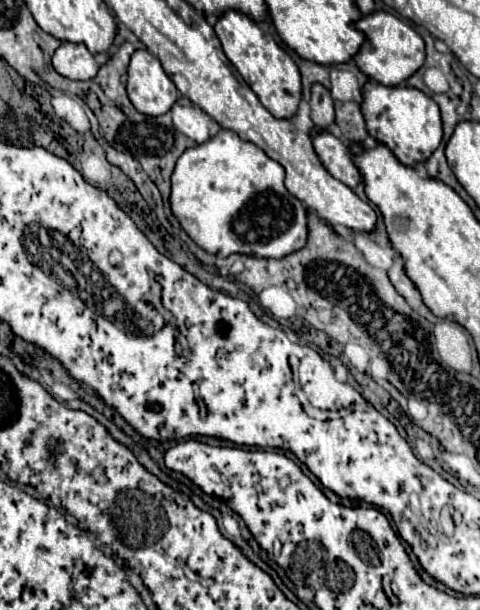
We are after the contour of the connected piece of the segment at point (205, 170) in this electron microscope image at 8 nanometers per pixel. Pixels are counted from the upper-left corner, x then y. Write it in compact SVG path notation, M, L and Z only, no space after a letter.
M220 130L214 138L188 148L178 158L172 174L170 204L184 232L214 256L248 254L260 258L282 258L302 248L306 242L306 210L300 200L284 188L284 168L232 130Z

